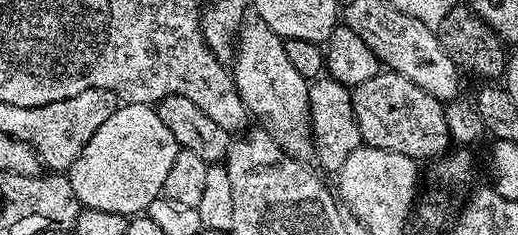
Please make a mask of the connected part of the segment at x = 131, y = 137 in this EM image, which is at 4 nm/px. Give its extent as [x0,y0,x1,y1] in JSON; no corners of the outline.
[67,103,181,218]

